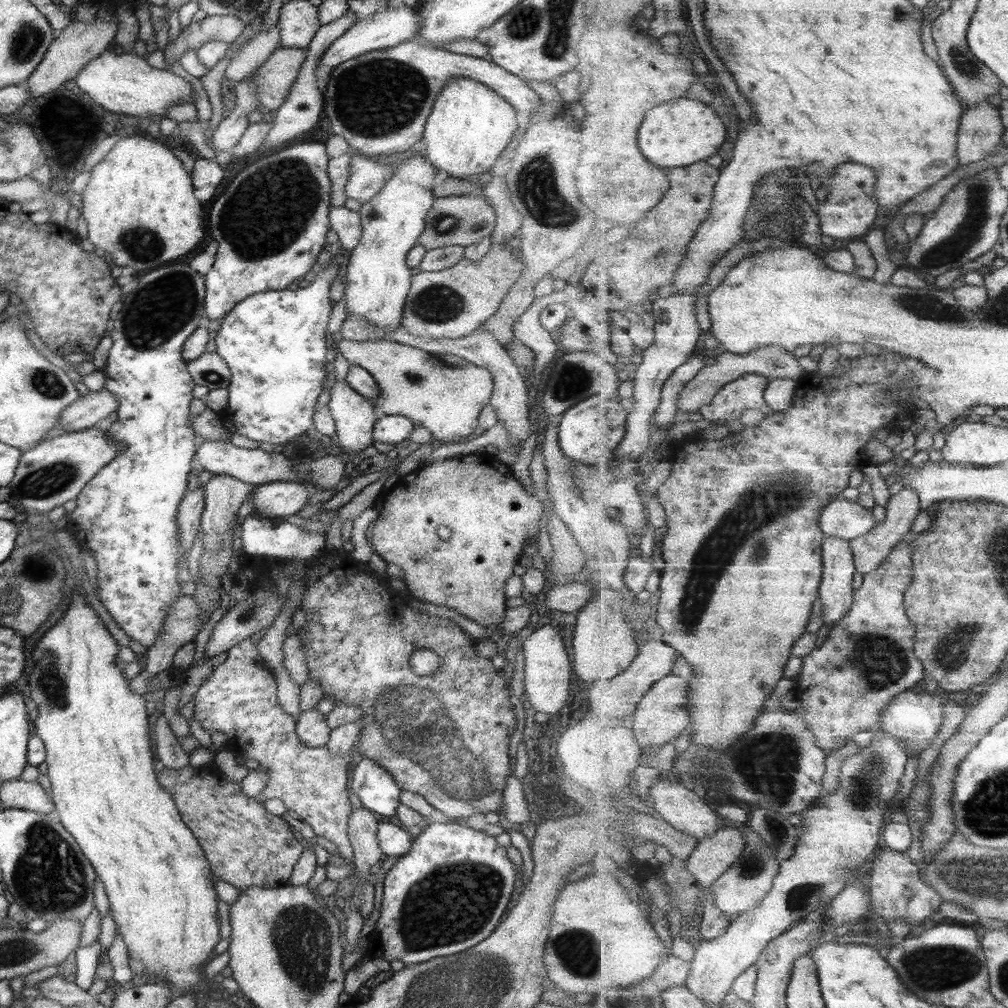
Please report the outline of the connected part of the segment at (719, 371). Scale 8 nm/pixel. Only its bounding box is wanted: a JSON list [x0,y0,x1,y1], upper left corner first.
[677,345,807,419]

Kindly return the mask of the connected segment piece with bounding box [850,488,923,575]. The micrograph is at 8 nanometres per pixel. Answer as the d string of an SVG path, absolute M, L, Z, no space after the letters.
M903 488L898 493L889 498L886 506L886 514L883 522L879 522L871 533L866 536L850 541L854 552L854 563L857 571L866 575L879 568L880 564L891 554L891 551L900 543L899 540L909 534L915 518L923 510L922 500L917 491L910 488Z

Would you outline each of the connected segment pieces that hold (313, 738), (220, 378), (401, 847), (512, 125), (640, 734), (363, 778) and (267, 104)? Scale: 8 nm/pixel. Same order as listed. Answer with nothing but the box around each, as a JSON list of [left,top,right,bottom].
[[294,707,330,747],[186,351,230,390],[376,821,426,856],[420,78,521,179],[631,675,692,748],[349,758,400,816],[249,46,307,115]]

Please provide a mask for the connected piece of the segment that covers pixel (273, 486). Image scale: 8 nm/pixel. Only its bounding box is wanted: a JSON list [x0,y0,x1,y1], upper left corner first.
[250,480,312,518]

